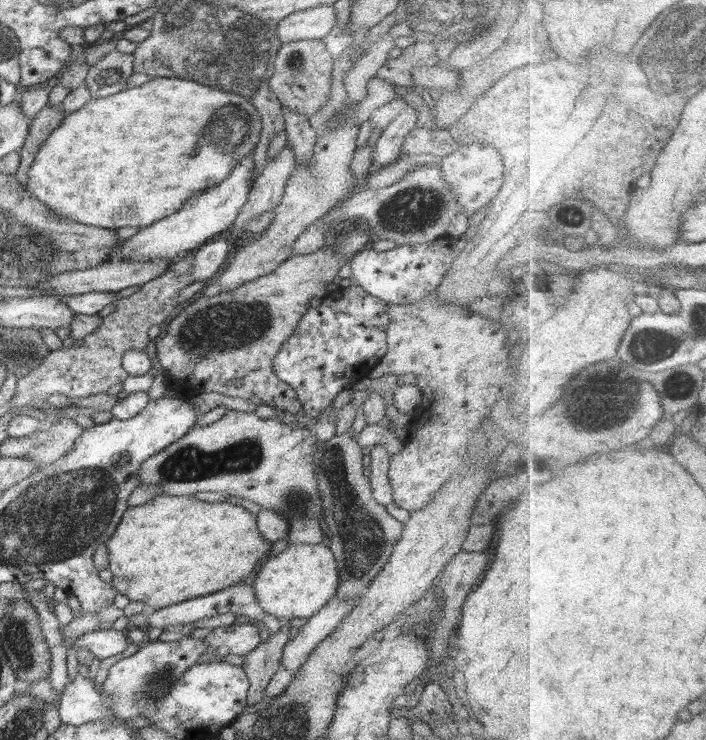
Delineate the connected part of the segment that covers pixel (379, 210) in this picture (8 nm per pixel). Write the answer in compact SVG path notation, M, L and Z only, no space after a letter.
M434 164L420 166L416 172L408 172L400 182L388 186L388 188L357 189L347 198L344 198L334 206L326 215L323 215L316 222L312 223L292 245L292 255L310 255L322 249L330 242L329 235L333 229L331 224L338 226L353 225L357 220L366 221L370 226L369 232L375 240L393 240L397 246L417 245L424 242L434 242L439 237L445 236L446 230L452 220L461 213L461 206L456 196L452 195L450 186L444 182L442 172L434 168Z

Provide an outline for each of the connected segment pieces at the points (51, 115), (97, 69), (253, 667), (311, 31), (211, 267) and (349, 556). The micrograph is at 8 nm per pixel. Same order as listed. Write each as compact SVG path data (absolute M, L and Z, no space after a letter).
M60 104L59 106L54 105L53 107L42 109L31 120L28 136L24 141L23 147L19 150L21 163L18 170L13 174L21 186L25 187L25 190L27 190L27 170L29 166L34 162L38 149L42 148L50 133L63 122L63 118L63 110L61 110Z
M117 49L108 52L100 62L89 66L86 70L85 85L90 91L93 98L106 98L112 96L114 93L122 92L122 89L128 88L126 82L131 74L134 74L134 58L131 54L124 54L124 52L118 52Z
M283 620L279 632L270 635L244 657L241 666L251 685L247 694L247 707L256 705L265 696L265 688L274 673L281 668L281 656L285 643L291 638L290 623Z
M320 5L285 16L277 24L277 35L283 44L297 40L322 41L335 24L336 10L333 5Z
M217 236L204 243L199 251L194 252L192 258L192 284L198 281L206 280L211 282L218 274L220 266L226 262L230 252L230 246L224 237Z
M352 432L335 436L319 446L319 450L314 455L313 465L315 466L315 477L319 484L321 494L321 503L323 506L324 527L330 535L338 536L340 542L344 545L344 558L346 560L344 568L338 566L338 570L344 570L352 574L351 580L340 580L337 586L337 598L355 598L360 596L362 591L373 581L373 578L382 570L383 565L387 563L396 543L400 540L404 532L405 523L392 517L386 507L382 506L374 497L369 478L364 475L364 466L362 465L362 455L365 450L358 445L357 439L352 437Z

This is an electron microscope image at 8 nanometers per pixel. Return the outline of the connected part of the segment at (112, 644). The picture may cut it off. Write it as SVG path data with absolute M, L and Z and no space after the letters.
M114 628L97 630L79 636L68 648L68 653L77 654L79 650L86 648L86 650L95 653L95 657L101 661L104 658L120 654L130 643L129 637L122 631L117 631Z

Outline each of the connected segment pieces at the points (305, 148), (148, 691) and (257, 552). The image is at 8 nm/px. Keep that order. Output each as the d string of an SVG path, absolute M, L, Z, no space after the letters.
M284 106L283 115L287 144L294 151L295 162L297 164L307 164L313 157L318 131L310 126L308 117L303 114L292 112Z
M186 637L174 642L146 641L135 654L110 667L102 690L108 694L111 711L120 720L141 716L148 705L155 703L206 652L206 643L200 638Z
M163 494L140 506L129 507L121 516L112 537L105 543L108 547L107 569L111 570L113 576L111 585L131 601L143 602L143 613L146 615L231 587L250 576L252 568L255 568L256 562L266 551L277 548L259 533L255 514L255 511L246 509L246 506L232 505L224 501L208 503L190 495Z

